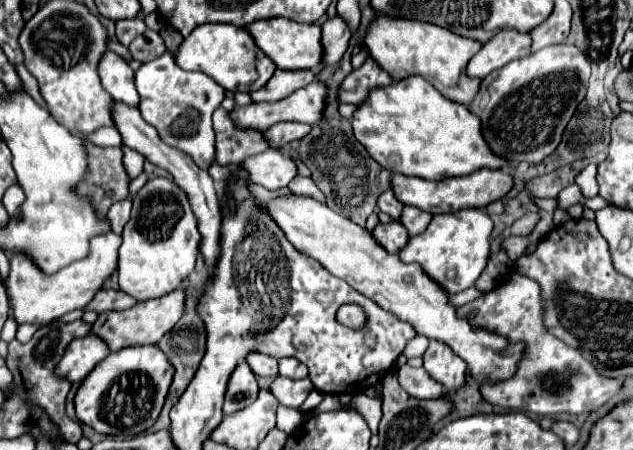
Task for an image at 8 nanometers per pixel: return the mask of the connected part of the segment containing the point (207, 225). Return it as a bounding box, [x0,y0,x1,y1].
[112,101,222,273]

